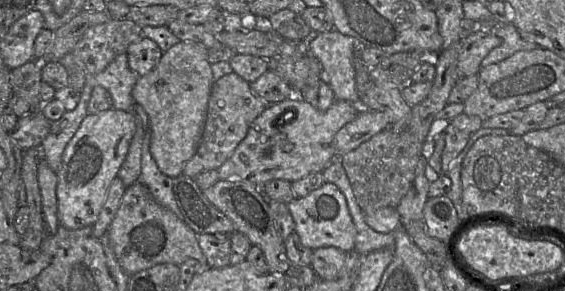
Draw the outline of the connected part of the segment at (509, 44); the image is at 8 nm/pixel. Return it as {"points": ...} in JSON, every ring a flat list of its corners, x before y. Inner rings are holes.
{"points":[[495,23,495,26,489,31,500,37,502,42,483,59,482,67,498,63,517,51,532,50,535,47,540,47,525,40,513,24]]}

